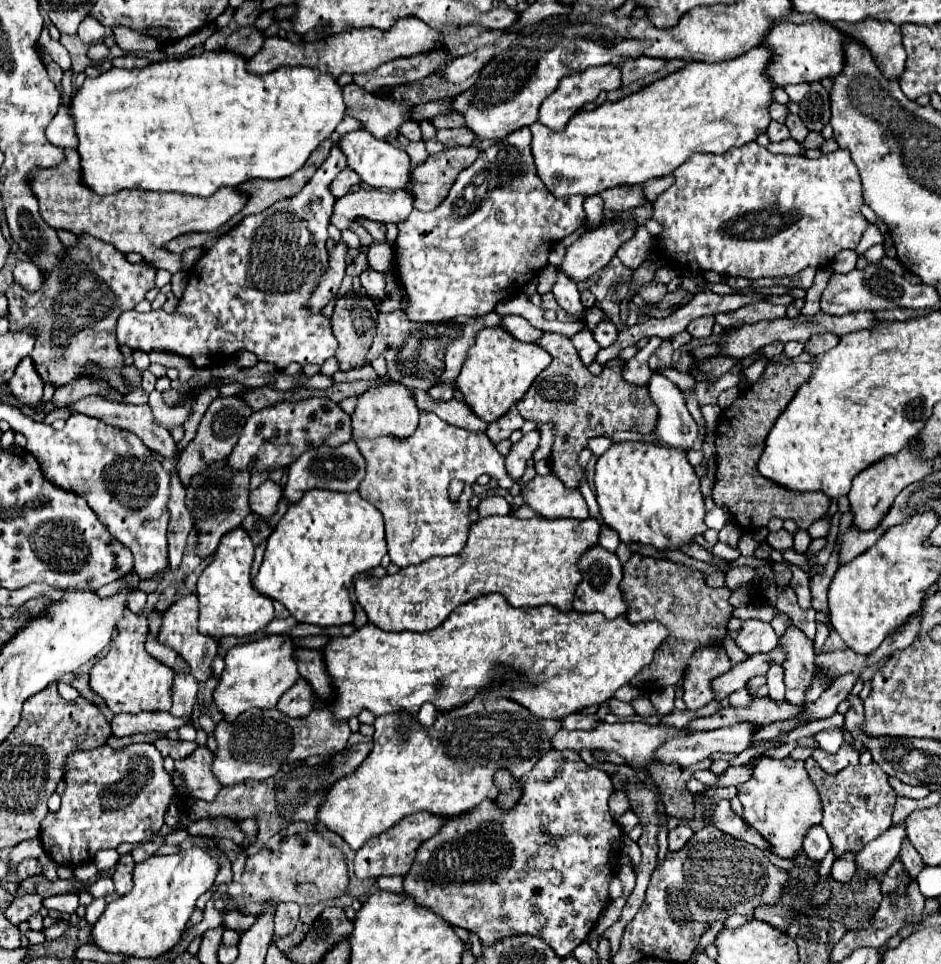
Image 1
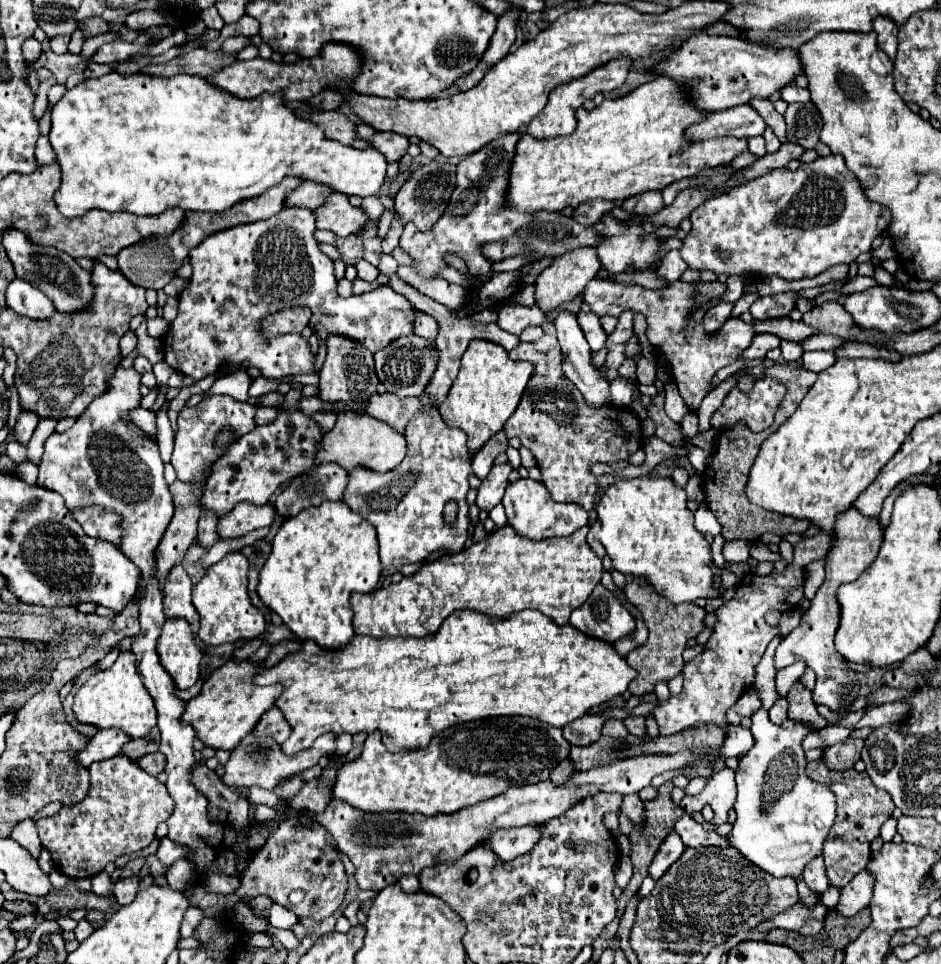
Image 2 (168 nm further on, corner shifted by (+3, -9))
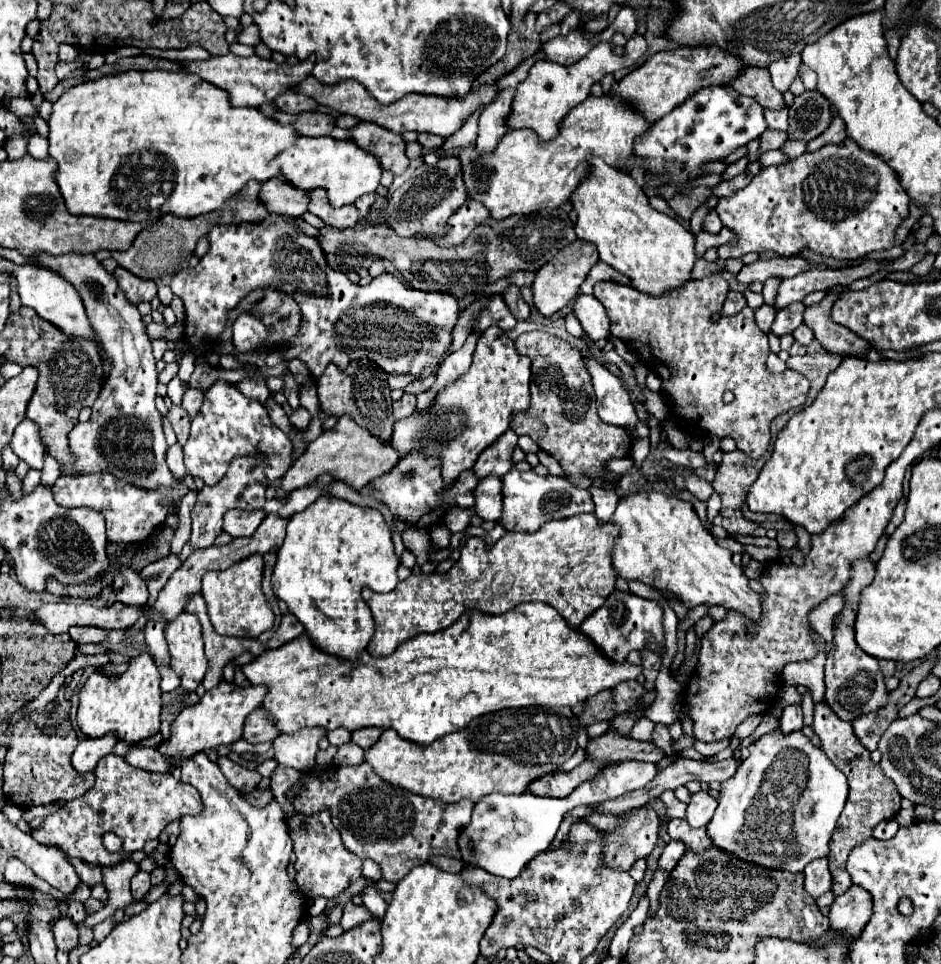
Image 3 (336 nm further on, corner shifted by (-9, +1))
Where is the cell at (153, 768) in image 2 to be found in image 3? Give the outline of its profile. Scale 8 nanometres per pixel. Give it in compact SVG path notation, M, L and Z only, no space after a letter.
M134 747L128 751L128 755L124 755L124 761L128 761L132 767L138 767L144 771L164 773L170 769L170 763L156 751L158 751L156 747Z

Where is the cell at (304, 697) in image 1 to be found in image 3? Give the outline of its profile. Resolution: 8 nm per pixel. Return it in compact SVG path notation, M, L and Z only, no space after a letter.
M254 709L246 723L244 723L244 731L242 731L242 739L256 745L256 743L266 743L276 739L276 735L280 735L280 731L274 727L272 721L268 721L264 717L264 713L260 709Z

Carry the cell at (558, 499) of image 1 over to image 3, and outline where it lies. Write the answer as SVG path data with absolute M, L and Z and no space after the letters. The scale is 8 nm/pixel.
M510 469L506 475L502 475L502 517L498 523L506 531L534 533L548 519L564 519L564 517L590 513L590 511L594 511L594 503L592 503L590 493L586 489L574 487L568 479L552 477L552 475L540 477L532 469L530 471Z

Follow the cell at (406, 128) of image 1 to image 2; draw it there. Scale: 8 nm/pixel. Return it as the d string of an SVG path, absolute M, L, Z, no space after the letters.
M376 133L372 137L372 145L374 149L378 149L380 153L384 153L384 157L392 163L392 161L400 161L410 147L410 141L406 135L396 135L396 133Z

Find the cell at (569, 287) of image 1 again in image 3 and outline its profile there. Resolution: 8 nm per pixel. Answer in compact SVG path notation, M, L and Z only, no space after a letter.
M584 359L586 367L592 375L594 391L596 391L596 403L598 403L598 417L606 421L608 425L616 425L622 429L628 429L628 433L634 433L638 417L634 411L634 405L624 391L620 379L612 375L608 369L604 369L600 363L592 359Z

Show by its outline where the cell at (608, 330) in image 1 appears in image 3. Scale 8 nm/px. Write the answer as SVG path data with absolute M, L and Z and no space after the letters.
M578 295L574 301L574 315L578 317L582 329L594 339L606 339L610 335L610 321L604 305L594 295Z

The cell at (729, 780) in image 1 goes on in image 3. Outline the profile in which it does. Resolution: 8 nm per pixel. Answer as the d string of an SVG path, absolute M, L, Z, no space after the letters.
M698 791L692 795L690 805L686 807L686 821L690 827L704 827L712 819L716 811L716 799L706 791Z

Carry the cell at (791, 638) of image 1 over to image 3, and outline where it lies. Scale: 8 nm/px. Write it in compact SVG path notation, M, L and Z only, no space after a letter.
M824 701L814 707L812 729L820 737L822 751L846 775L848 787L850 787L846 807L840 813L840 819L838 819L838 825L836 825L836 833L832 833L832 845L830 845L830 853L828 853L828 865L830 865L830 873L832 873L832 893L842 895L852 885L852 881L848 877L848 871L846 871L848 853L858 843L872 837L870 831L872 831L874 825L878 825L880 821L896 817L896 813L900 811L902 797L900 797L896 785L892 785L892 781L888 781L888 777L884 777L880 765L872 763L870 751L864 749L864 745L860 745L858 737L854 735L852 725L846 723L846 721L840 721L836 717L836 713L832 713L832 709Z

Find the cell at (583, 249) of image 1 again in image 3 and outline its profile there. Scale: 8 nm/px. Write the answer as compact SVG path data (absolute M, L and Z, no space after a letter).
M576 239L574 243L570 243L568 247L564 247L552 261L548 261L548 265L544 265L538 273L536 279L532 283L532 303L536 307L536 311L544 317L550 317L552 313L564 309L580 291L582 281L586 279L588 271L598 263L598 253L596 253L596 245L588 243L588 241L580 241Z

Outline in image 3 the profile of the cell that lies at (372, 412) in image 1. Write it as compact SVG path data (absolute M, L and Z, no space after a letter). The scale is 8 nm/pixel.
M344 415L338 419L338 423L330 429L324 431L316 441L312 441L306 451L302 453L302 457L298 457L294 461L294 465L288 469L288 473L282 477L280 487L276 489L276 499L278 501L286 501L290 497L292 491L302 489L312 485L320 475L328 473L330 477L334 477L336 481L342 481L346 485L350 485L352 489L360 491L366 483L370 483L372 479L388 473L396 461L398 461L398 453L392 449L390 443L384 443L376 437L372 437L366 429L358 427L352 417Z

